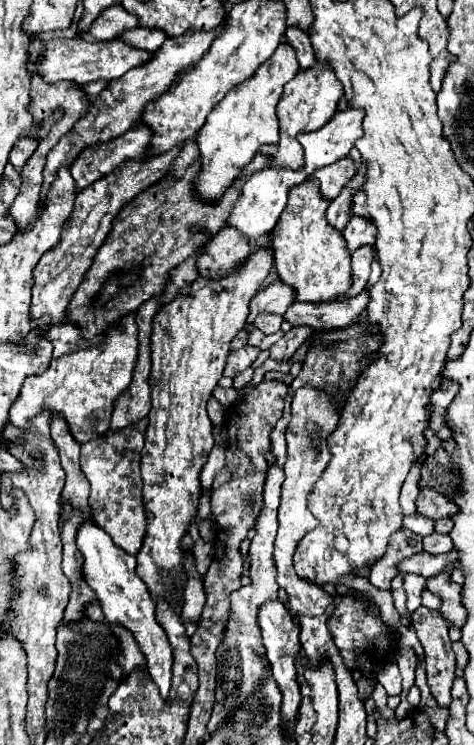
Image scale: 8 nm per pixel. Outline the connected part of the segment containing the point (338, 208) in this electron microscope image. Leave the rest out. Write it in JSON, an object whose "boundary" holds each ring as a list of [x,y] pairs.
{"boundary":[[[364,163],[360,165],[358,173],[352,177],[352,181],[340,191],[340,195],[330,201],[330,207],[328,207],[328,223],[332,227],[336,227],[338,231],[342,231],[350,217],[352,217],[352,211],[350,211],[350,203],[352,203],[352,197],[358,193],[358,189],[364,185]]]}

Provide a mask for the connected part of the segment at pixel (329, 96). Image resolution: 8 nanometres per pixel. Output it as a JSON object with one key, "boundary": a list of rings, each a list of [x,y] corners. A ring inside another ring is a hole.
{"boundary":[[[314,63],[312,69],[300,71],[294,79],[290,79],[284,87],[284,93],[278,101],[276,115],[280,121],[280,143],[276,145],[264,145],[260,151],[262,155],[272,157],[270,165],[274,167],[304,167],[304,151],[296,139],[298,133],[318,131],[332,119],[332,115],[338,111],[338,101],[342,97],[342,83],[336,79],[336,75],[324,67],[322,63]]]}

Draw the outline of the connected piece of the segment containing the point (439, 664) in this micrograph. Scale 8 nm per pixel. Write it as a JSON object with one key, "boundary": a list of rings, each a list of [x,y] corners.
{"boundary":[[[418,607],[412,613],[412,627],[416,629],[416,635],[424,647],[424,659],[426,659],[426,673],[428,673],[428,685],[432,677],[432,695],[438,701],[440,707],[450,705],[450,689],[456,659],[452,651],[452,641],[448,637],[448,623],[442,619],[438,611],[430,611],[426,607]]]}

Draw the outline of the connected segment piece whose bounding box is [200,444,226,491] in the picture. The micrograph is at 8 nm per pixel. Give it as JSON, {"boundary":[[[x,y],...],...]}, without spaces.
{"boundary":[[[217,444],[214,445],[207,462],[203,466],[200,474],[202,490],[212,488],[215,475],[226,466],[224,449]]]}

